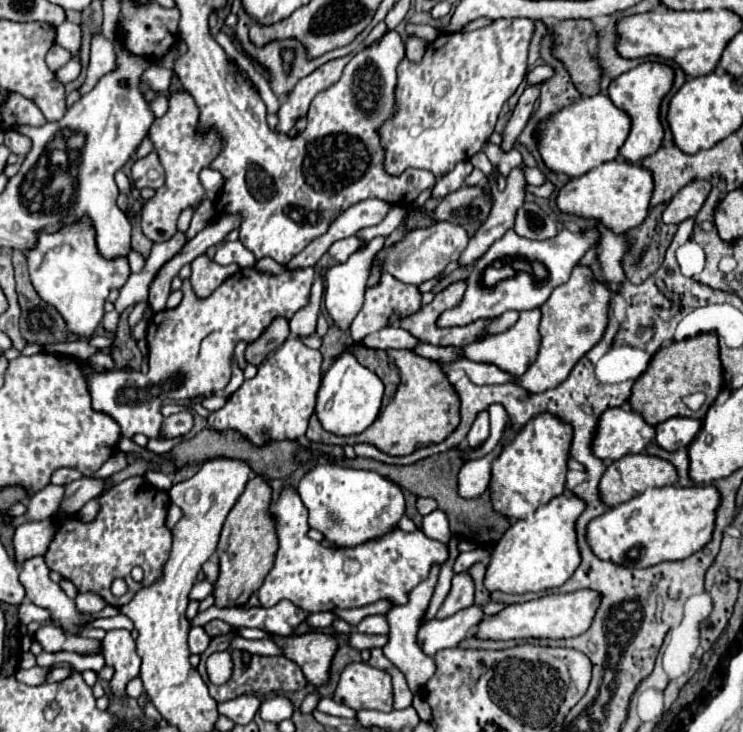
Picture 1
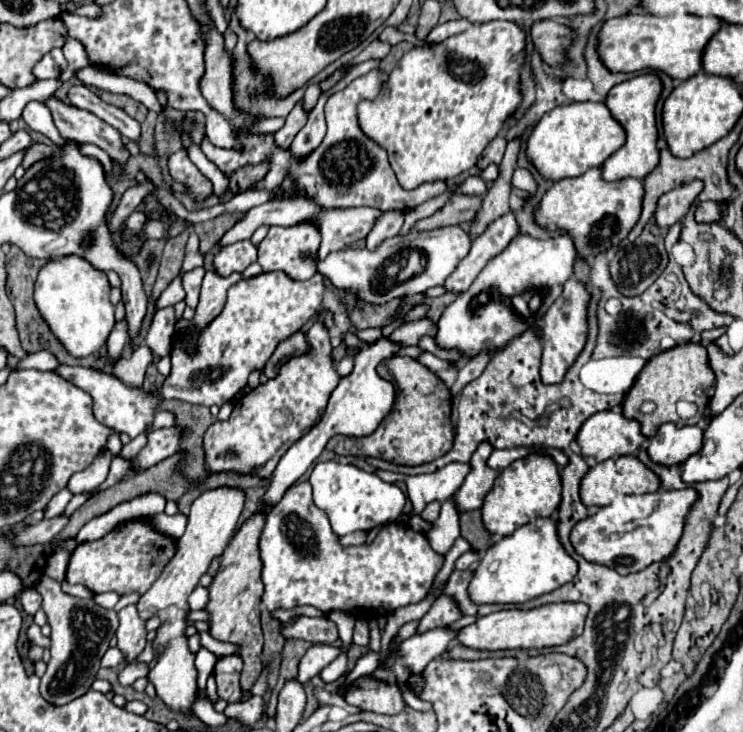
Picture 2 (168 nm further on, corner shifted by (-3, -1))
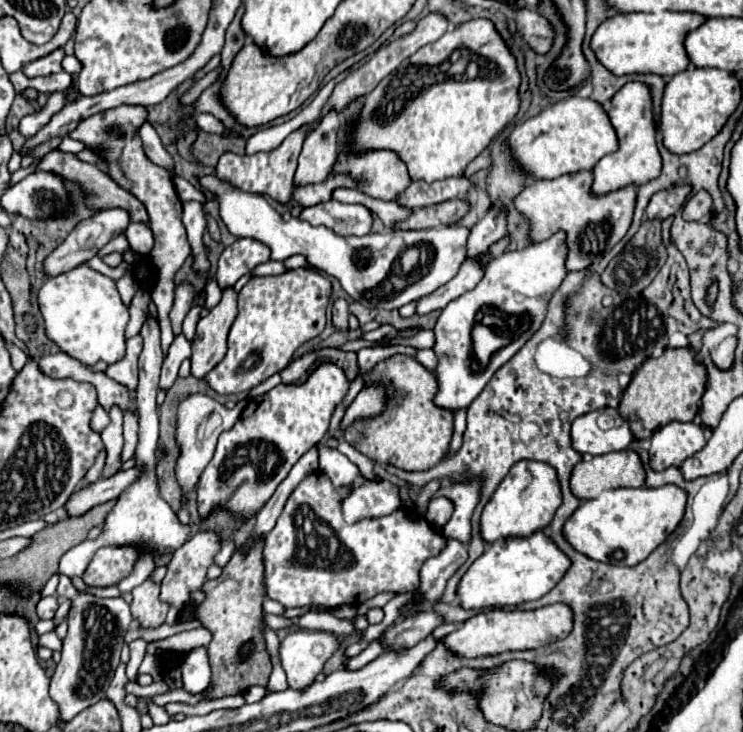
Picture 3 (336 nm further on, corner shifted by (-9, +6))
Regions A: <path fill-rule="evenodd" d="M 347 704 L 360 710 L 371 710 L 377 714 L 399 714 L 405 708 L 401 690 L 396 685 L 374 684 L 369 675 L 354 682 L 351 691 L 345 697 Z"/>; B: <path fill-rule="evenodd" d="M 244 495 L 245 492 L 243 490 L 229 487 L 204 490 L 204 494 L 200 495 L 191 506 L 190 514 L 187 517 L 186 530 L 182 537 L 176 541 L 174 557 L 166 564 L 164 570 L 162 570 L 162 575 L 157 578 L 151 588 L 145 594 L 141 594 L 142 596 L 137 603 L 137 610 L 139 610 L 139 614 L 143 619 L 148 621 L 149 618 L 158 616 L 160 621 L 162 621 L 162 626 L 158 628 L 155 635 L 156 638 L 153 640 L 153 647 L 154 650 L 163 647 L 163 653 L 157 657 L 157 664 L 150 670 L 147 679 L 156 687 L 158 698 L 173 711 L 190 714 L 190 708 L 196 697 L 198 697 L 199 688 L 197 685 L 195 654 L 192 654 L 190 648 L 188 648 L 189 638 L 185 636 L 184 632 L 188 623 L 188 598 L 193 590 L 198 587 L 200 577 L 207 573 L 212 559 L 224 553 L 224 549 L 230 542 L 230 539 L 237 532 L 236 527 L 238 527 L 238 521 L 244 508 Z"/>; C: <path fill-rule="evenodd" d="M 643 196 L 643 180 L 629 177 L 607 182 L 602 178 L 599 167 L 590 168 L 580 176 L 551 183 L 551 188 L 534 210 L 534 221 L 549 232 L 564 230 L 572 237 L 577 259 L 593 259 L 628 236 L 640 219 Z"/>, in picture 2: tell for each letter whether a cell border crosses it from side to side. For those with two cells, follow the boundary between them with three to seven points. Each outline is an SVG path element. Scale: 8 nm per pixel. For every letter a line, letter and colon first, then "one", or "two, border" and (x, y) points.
A: one
B: one
C: one

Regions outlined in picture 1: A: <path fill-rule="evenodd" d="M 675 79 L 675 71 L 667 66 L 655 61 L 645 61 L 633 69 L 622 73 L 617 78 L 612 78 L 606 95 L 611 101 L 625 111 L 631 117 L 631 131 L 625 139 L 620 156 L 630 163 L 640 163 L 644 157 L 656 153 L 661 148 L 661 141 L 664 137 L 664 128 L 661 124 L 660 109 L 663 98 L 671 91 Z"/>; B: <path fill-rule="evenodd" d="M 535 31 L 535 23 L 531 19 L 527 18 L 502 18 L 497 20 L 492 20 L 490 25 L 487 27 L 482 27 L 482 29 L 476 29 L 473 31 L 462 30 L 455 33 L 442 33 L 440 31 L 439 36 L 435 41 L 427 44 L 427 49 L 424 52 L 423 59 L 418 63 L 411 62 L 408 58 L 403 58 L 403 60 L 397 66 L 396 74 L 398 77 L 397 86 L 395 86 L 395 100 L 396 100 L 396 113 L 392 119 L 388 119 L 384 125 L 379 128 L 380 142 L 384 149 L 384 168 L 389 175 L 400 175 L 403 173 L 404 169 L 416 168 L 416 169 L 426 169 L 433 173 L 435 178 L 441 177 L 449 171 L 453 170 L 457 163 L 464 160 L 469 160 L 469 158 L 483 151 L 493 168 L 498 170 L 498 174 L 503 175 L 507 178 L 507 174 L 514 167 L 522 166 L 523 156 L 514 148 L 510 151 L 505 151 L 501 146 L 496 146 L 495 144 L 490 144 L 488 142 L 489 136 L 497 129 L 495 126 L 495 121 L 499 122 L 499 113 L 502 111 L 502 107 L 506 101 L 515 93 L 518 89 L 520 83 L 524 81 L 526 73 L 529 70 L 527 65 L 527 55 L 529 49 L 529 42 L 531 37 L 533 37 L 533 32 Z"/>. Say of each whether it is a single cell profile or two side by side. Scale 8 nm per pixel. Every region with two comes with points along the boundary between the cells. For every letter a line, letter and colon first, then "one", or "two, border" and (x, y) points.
A: one
B: one

